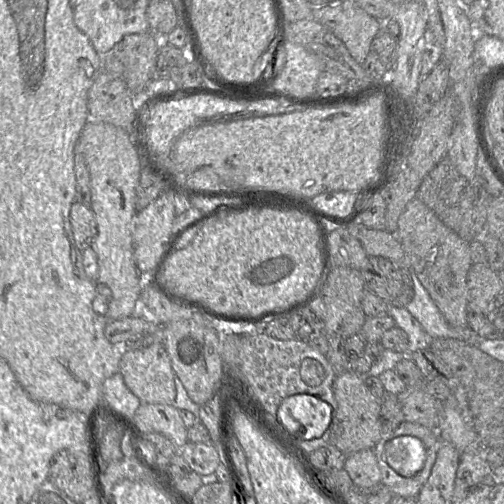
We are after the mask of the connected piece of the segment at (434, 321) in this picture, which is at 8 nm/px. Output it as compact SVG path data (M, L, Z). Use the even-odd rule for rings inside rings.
M411 265L409 266L409 272L414 284L414 298L406 306L406 310L419 322L423 330L432 339L457 339L458 329L453 328L446 322Z

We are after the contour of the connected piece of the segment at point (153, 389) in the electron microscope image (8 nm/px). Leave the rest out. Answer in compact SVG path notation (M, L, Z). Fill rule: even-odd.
M153 342L143 349L125 352L119 362L119 372L124 378L125 385L140 399L141 403L174 404L176 398L175 373L162 342Z

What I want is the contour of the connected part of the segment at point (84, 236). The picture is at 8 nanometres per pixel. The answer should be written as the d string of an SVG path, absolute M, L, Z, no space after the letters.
M74 202L69 214L74 243L82 252L91 246L97 234L97 223L93 210L80 202Z

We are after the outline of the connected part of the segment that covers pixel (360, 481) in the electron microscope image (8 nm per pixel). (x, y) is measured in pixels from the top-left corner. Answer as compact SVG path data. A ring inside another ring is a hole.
M363 449L345 455L343 468L353 484L369 489L381 482L381 474L373 449Z

